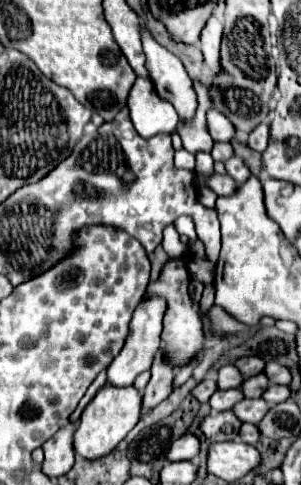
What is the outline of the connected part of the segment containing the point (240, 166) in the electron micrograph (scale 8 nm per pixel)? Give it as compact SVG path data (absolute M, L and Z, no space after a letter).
M233 156L233 158L229 158L227 162L225 162L225 170L227 170L227 174L239 184L239 182L245 182L249 176L251 176L251 172L249 172L249 168L243 164L243 160L241 158L237 158L237 156Z

